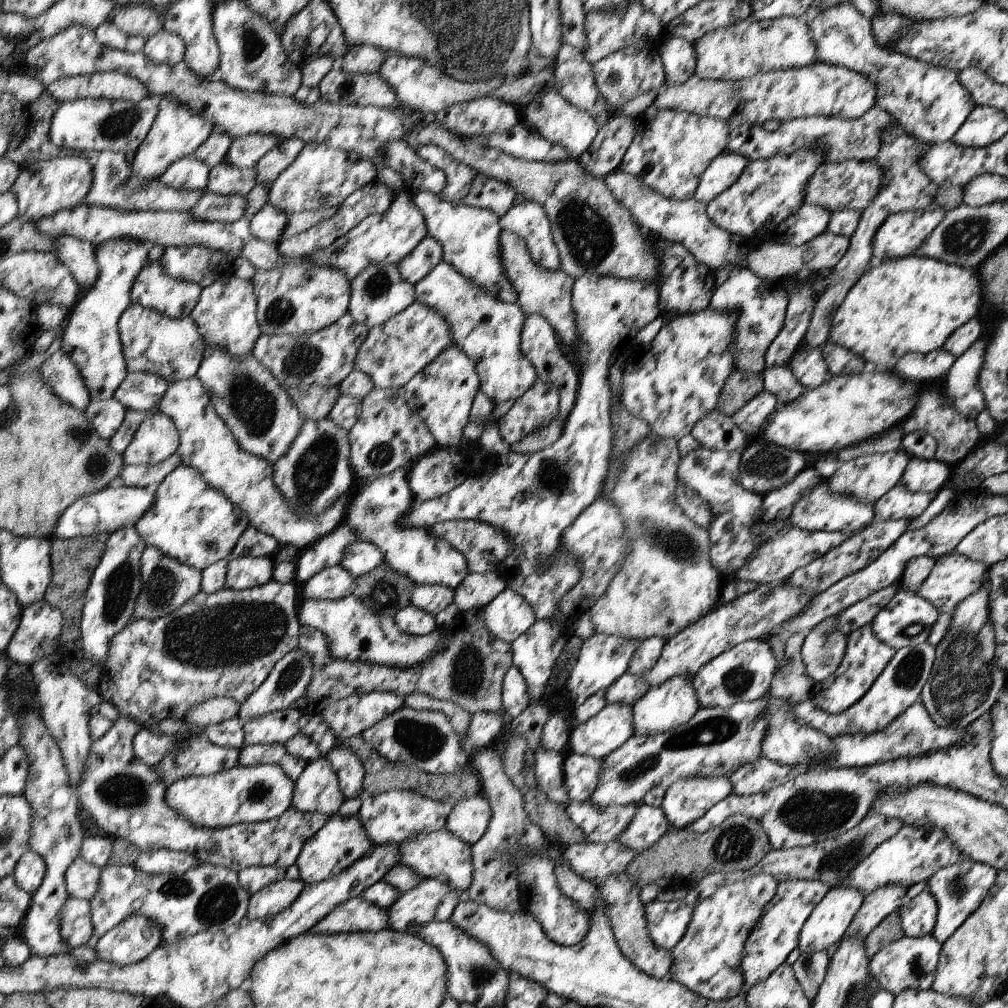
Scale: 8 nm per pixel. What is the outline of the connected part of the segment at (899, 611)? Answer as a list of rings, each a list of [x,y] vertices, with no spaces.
[[[899,589],[894,598],[878,612],[870,625],[872,625],[874,634],[892,648],[915,647],[926,642],[939,614],[940,610],[924,597],[908,590]]]

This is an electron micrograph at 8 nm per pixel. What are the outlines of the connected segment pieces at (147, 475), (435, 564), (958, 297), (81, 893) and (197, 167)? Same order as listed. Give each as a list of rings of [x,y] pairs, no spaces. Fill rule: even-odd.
[[[177,452],[169,459],[155,465],[125,465],[116,484],[153,489],[180,465],[181,458]]]
[[[411,461],[402,468],[396,469],[386,476],[381,476],[370,481],[358,482],[350,496],[353,496],[352,505],[349,506],[348,515],[345,516],[342,524],[349,525],[357,533],[358,541],[366,541],[375,544],[384,555],[384,562],[402,576],[407,576],[416,585],[444,585],[454,589],[469,575],[467,560],[458,549],[455,549],[448,541],[431,535],[428,528],[403,527],[400,520],[409,512],[414,496],[410,490],[407,472],[415,463]]]
[[[916,254],[883,261],[879,265],[872,263],[871,267],[858,279],[858,282],[856,282],[854,286],[850,287],[846,298],[844,298],[842,304],[834,313],[834,318],[831,320],[829,340],[842,345],[848,350],[851,350],[855,355],[863,358],[865,362],[872,362],[872,364],[876,364],[876,369],[879,371],[892,371],[895,368],[895,364],[904,357],[905,354],[929,353],[933,350],[942,348],[946,340],[948,340],[948,337],[952,335],[957,328],[960,328],[971,318],[978,315],[978,310],[980,310],[980,306],[982,304],[982,302],[980,302],[980,300],[982,300],[982,296],[984,296],[984,292],[981,288],[981,280],[977,271],[954,263],[950,264],[933,258],[918,256]]]
[[[79,854],[70,866],[65,883],[70,897],[90,900],[100,888],[101,868],[84,860]]]
[[[197,156],[177,160],[160,178],[160,182],[175,189],[205,190],[211,169]]]

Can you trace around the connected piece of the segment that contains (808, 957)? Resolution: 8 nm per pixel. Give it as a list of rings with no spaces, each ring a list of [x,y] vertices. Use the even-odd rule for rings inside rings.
[[[827,951],[801,953],[793,964],[793,973],[810,1002],[818,994],[818,989],[824,982],[829,959],[830,954]]]

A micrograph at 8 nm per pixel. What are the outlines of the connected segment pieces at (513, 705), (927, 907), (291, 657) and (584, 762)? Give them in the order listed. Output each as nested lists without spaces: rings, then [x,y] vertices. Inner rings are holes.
[[[514,666],[510,667],[504,675],[501,699],[505,714],[513,721],[516,721],[519,714],[534,703],[530,700],[525,678]]]
[[[924,889],[918,896],[900,906],[900,920],[906,937],[930,935],[937,923],[936,899]]]
[[[300,647],[292,650],[290,654],[282,657],[272,670],[269,678],[253,692],[250,698],[240,705],[236,717],[244,721],[246,719],[258,718],[265,714],[288,709],[305,695],[310,679],[312,678],[313,668],[310,657]]]
[[[567,752],[563,762],[563,786],[572,801],[588,801],[596,788],[603,759]]]

